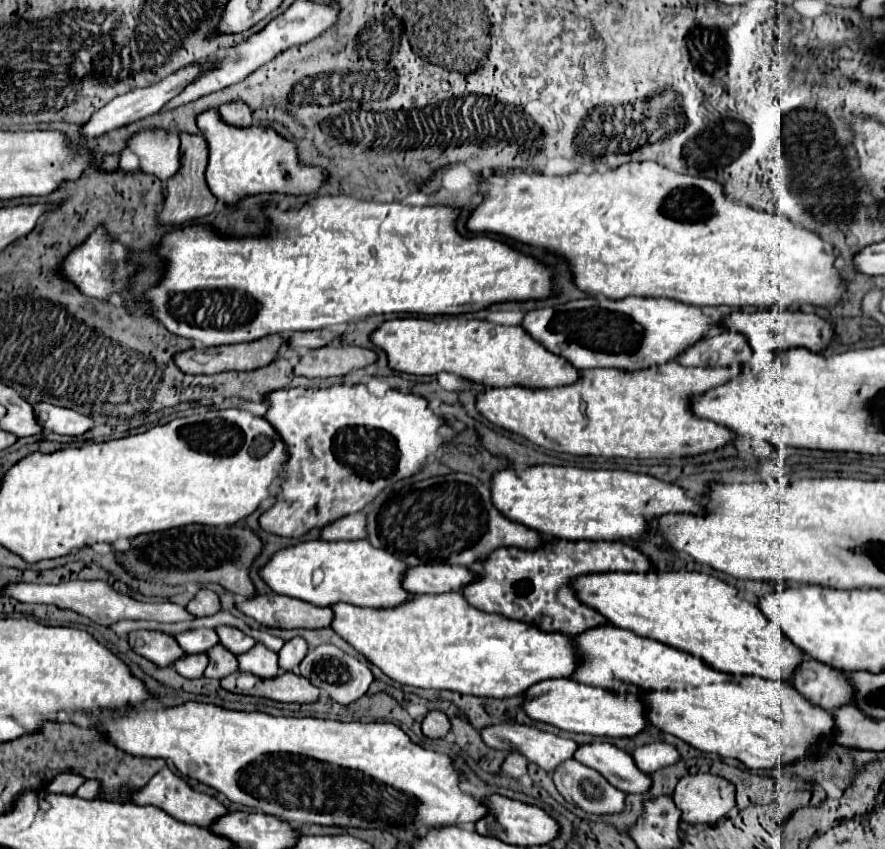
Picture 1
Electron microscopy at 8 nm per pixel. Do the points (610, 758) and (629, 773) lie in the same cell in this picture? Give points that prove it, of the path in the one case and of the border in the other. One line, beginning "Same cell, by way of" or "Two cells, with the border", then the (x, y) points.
Same cell, by way of (620, 766)

